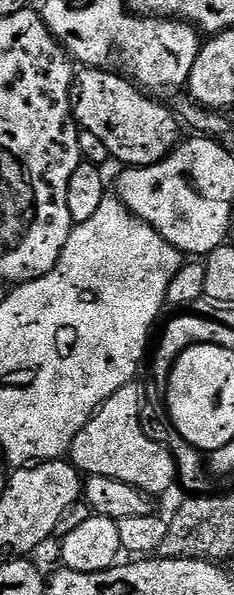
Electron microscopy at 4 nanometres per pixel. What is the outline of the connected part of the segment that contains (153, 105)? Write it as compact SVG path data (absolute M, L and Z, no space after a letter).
M85 67L73 79L73 119L107 147L110 158L125 167L154 165L163 160L182 140L183 125L167 104L160 105L146 90L120 72Z

